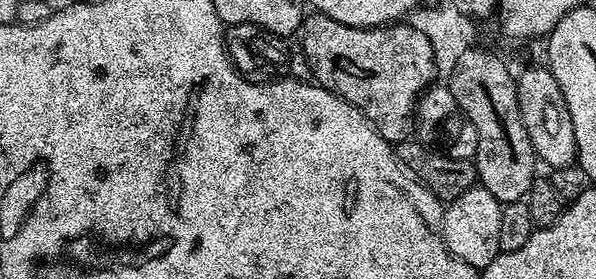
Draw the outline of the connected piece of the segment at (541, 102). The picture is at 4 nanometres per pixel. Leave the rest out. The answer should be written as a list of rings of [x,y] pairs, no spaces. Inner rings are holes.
[[[532,65],[516,77],[518,111],[522,115],[526,135],[530,135],[530,143],[537,158],[543,164],[545,161],[552,169],[564,169],[576,161],[574,123],[570,119],[570,107],[566,107],[562,87],[558,87],[558,79],[554,79],[551,69],[540,65]]]

